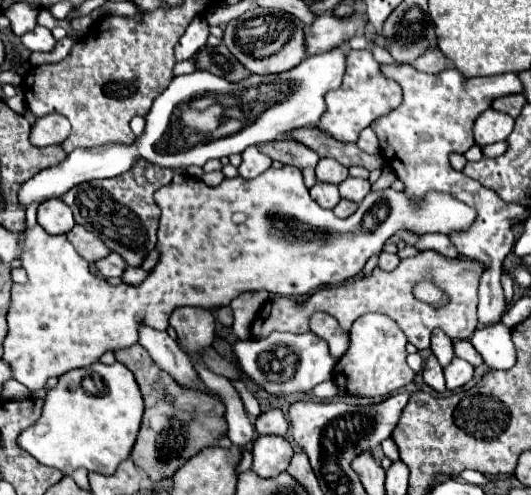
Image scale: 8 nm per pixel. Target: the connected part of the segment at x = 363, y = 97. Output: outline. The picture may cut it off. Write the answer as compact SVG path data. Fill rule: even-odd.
M365 25L365 37L369 41L369 47L363 51L349 51L347 55L347 71L343 77L343 83L339 89L329 91L325 95L327 111L319 119L321 131L331 135L333 139L339 139L343 143L357 143L359 133L369 127L375 119L391 113L395 107L401 105L403 93L401 85L381 73L381 65L371 55L371 45L375 41L375 33L371 25Z

